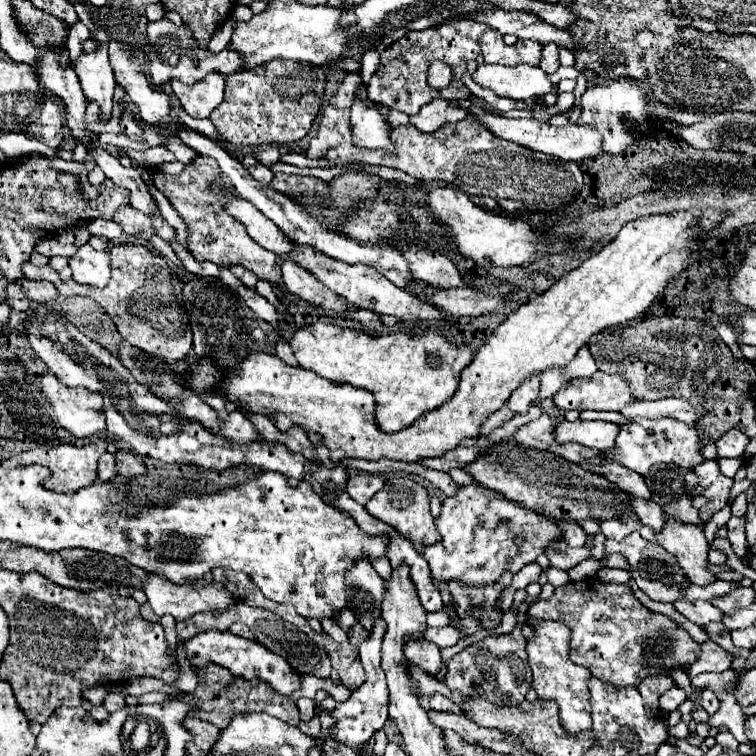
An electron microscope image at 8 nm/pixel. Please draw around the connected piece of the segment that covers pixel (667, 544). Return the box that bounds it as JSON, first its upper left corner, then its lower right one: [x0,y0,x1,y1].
[655,515,715,585]

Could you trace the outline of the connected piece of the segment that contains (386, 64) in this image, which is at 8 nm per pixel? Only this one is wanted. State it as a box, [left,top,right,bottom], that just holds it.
[367,19,487,115]

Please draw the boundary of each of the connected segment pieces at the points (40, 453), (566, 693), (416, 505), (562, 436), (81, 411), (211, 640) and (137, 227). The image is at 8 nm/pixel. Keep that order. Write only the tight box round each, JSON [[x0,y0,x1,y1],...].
[[1,439,107,493],[527,621,591,733],[365,479,441,553],[555,421,619,451],[41,373,105,439],[185,629,301,695],[113,205,155,239]]

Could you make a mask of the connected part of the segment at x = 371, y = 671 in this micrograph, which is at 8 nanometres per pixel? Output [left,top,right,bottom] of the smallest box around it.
[331,617,387,749]

